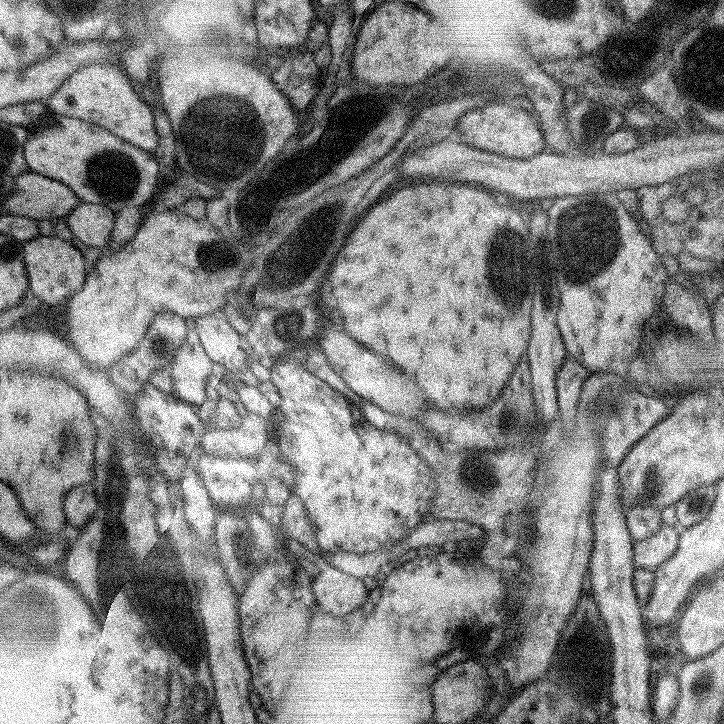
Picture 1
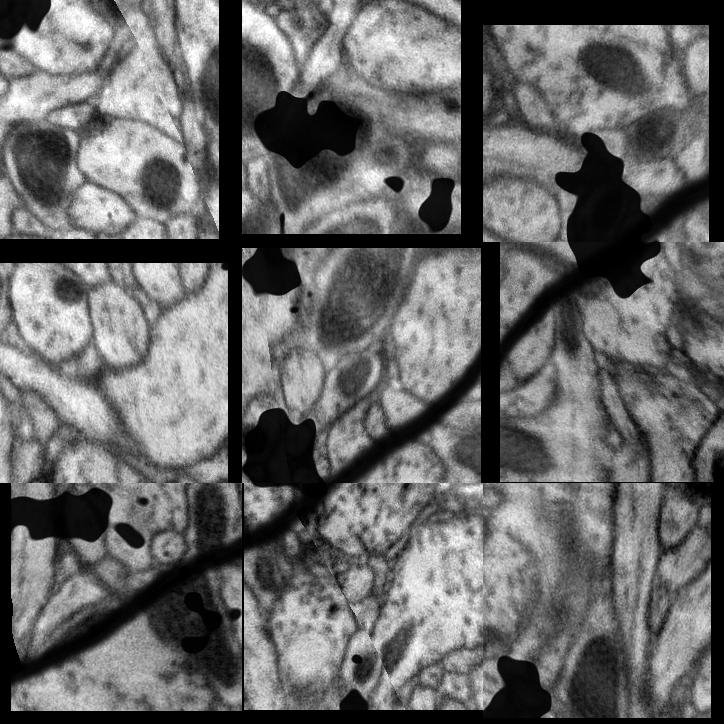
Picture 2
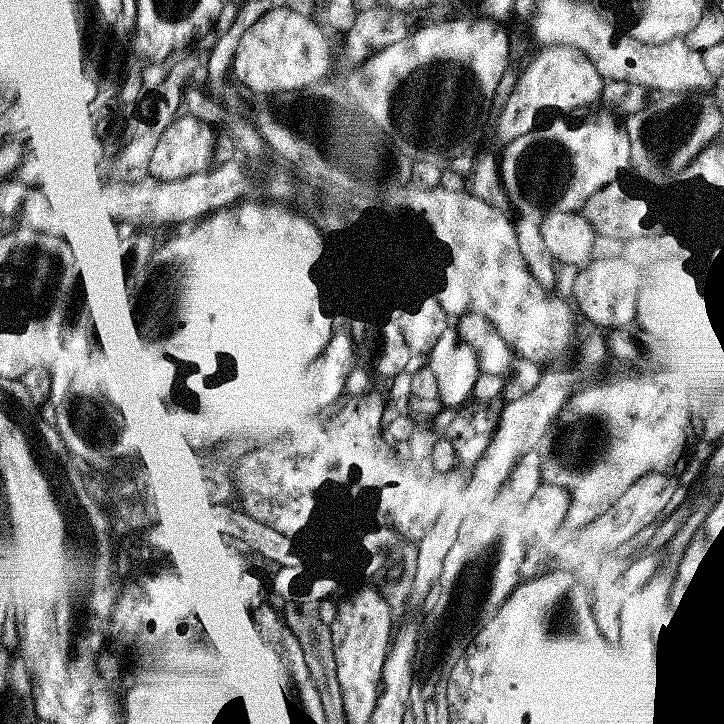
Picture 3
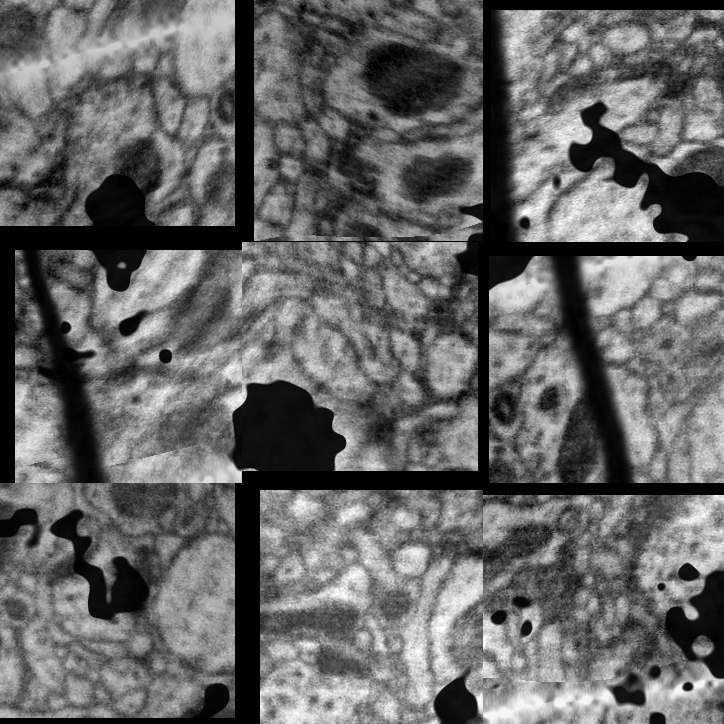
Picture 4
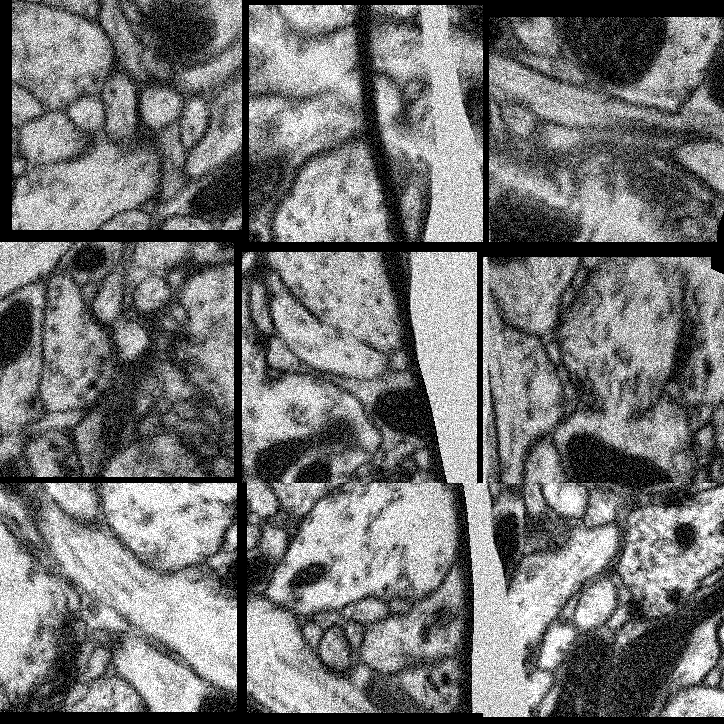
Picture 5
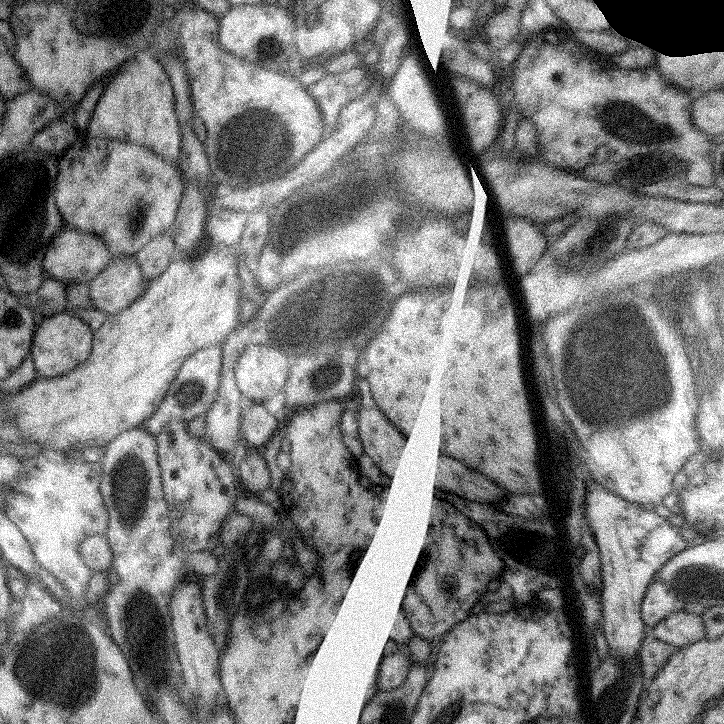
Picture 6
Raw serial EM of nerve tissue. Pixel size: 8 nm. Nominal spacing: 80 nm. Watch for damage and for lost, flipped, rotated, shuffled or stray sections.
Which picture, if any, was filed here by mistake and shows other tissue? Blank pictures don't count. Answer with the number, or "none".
4

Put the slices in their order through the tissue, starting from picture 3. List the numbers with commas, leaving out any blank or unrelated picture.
3, 1, 2, 6, 5

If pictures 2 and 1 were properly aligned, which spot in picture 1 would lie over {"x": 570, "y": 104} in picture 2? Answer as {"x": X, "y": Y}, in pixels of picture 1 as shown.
{"x": 526, "y": 42}

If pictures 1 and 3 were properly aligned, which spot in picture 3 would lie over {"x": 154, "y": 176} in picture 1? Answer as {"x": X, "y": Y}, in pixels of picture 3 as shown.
{"x": 502, "y": 163}

